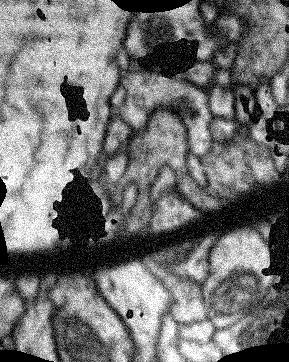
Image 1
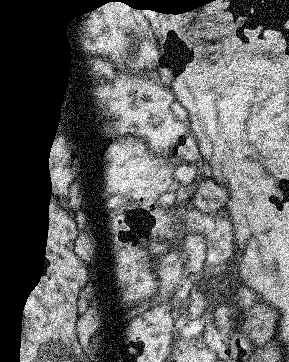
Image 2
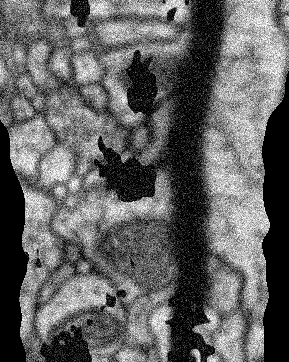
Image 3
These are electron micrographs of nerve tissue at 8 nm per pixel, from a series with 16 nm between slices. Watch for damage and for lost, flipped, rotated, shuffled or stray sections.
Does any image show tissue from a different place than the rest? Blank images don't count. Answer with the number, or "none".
none

